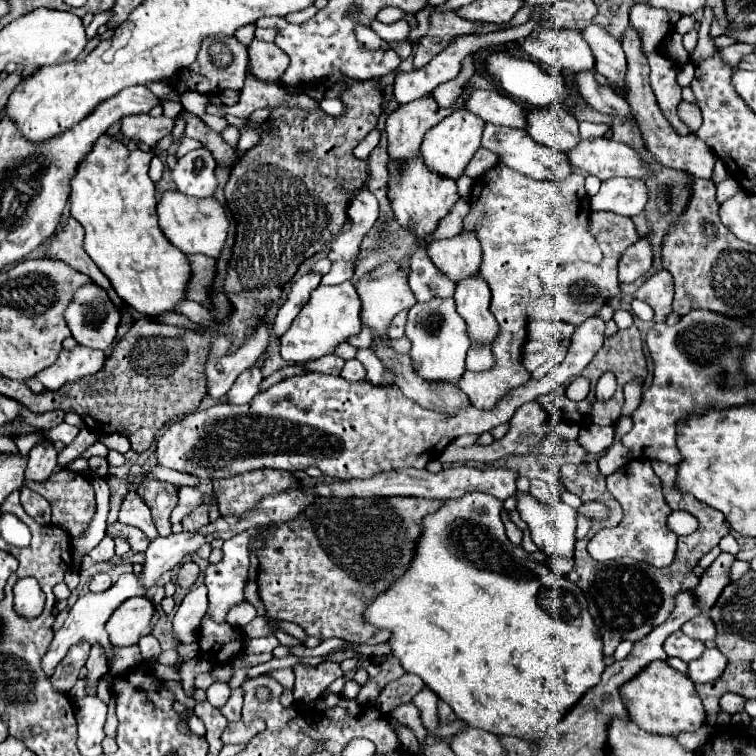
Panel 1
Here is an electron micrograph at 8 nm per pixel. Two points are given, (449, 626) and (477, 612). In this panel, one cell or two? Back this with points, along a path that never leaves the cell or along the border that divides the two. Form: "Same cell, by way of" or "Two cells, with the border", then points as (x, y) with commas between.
Same cell, by way of (461, 616)

